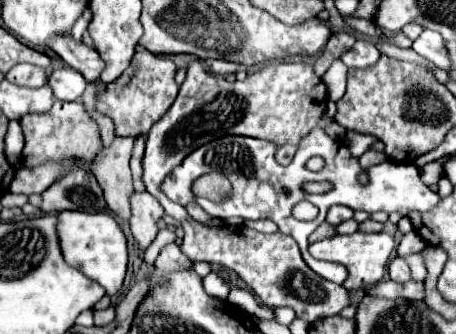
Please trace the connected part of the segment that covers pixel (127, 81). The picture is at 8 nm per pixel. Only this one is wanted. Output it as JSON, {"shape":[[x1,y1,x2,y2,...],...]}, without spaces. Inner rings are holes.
{"shape":[[137,46,137,52,129,64,129,68,113,82,105,84,101,78,93,80,97,88,97,104,95,110,99,114,109,116,115,122,117,136,131,136,147,134,151,126,171,108,173,100,177,98,179,86,175,84,175,64,165,58,149,52,147,48]]}

